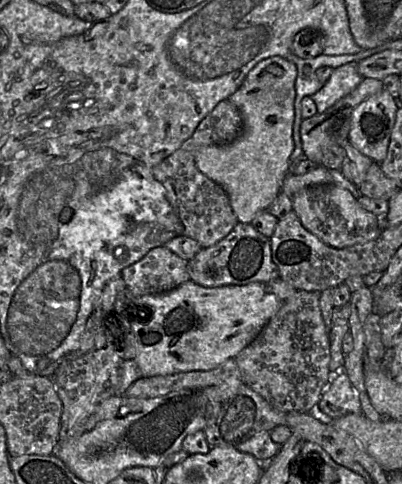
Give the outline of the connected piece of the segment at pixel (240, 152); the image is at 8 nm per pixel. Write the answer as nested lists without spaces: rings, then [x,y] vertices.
[[[271,56],[257,63],[242,85],[228,98],[242,115],[244,129],[241,136],[228,145],[202,146],[195,151],[197,168],[226,191],[240,223],[249,224],[261,211],[268,210],[280,193],[284,178],[290,173],[291,154],[295,146],[293,123],[297,73],[296,65],[280,56]]]

